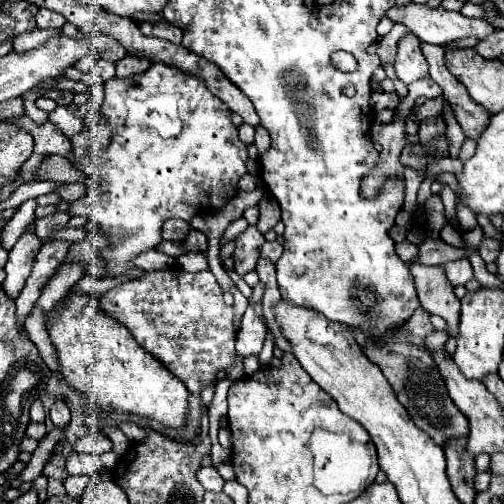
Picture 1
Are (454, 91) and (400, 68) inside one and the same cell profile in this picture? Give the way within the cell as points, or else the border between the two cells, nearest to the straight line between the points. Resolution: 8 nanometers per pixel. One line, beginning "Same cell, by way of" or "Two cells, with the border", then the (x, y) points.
Two cells, with the border (420, 40), (420, 50), (423, 52), (424, 58), (427, 59), (430, 65), (430, 69), (428, 72), (429, 79)

